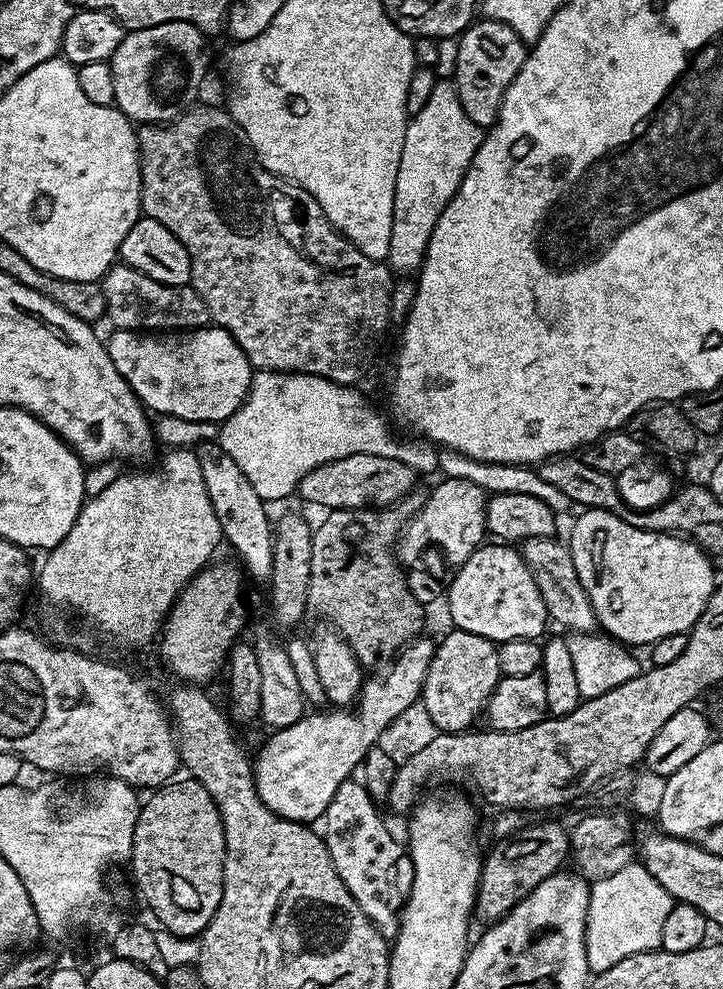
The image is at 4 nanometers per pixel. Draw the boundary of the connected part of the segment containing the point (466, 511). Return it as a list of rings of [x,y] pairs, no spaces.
[[[444,478],[441,484],[424,496],[424,504],[419,512],[408,521],[398,541],[398,559],[401,565],[412,566],[428,544],[444,551],[446,559],[452,566],[466,563],[470,554],[485,543],[488,527],[488,496],[483,488],[474,486],[474,482],[466,482],[462,478]]]

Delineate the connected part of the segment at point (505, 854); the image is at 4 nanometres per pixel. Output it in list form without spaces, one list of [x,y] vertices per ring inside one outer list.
[[[556,820],[521,827],[518,834],[503,842],[496,842],[492,853],[485,855],[480,869],[480,885],[476,888],[475,915],[484,922],[500,920],[514,905],[522,902],[546,878],[565,867],[570,856],[570,832]]]

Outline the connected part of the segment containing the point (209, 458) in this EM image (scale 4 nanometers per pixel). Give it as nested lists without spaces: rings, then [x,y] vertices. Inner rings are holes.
[[[219,442],[195,445],[198,467],[202,469],[202,482],[206,482],[206,494],[210,494],[210,506],[214,506],[214,514],[218,514],[218,526],[221,537],[238,555],[244,559],[243,567],[256,580],[271,581],[273,525],[268,524],[268,512],[265,501],[261,500],[250,479],[242,474],[242,470],[223,449]]]

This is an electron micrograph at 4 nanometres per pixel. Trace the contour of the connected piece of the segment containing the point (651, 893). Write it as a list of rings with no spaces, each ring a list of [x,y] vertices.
[[[639,862],[627,864],[618,873],[595,880],[587,904],[586,954],[591,973],[605,972],[631,954],[657,951],[663,923],[676,903],[666,889]]]

